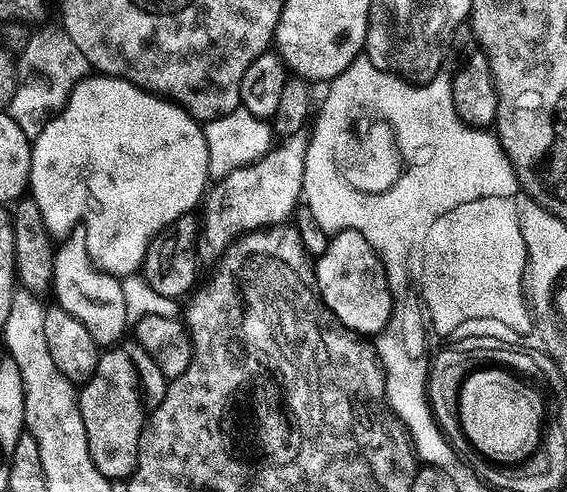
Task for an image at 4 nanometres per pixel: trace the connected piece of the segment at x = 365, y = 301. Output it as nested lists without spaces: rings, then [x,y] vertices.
[[[354,230],[332,235],[324,252],[316,255],[317,293],[325,306],[344,326],[362,336],[376,336],[385,329],[393,314],[393,297],[379,256]]]

